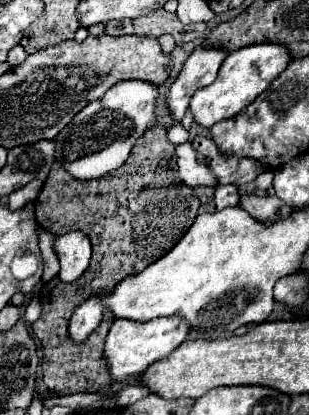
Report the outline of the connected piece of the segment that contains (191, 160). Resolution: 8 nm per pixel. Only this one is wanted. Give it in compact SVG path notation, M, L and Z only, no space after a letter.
M191 143L177 145L179 177L189 187L217 187L217 179L209 169L205 157L193 149Z

